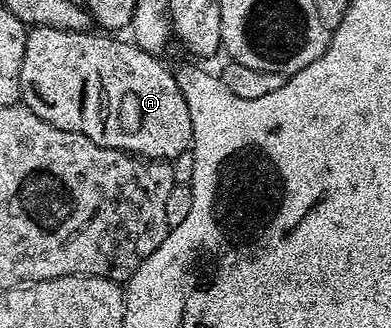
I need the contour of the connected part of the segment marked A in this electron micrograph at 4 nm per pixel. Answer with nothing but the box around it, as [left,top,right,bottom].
[20,27,194,161]

